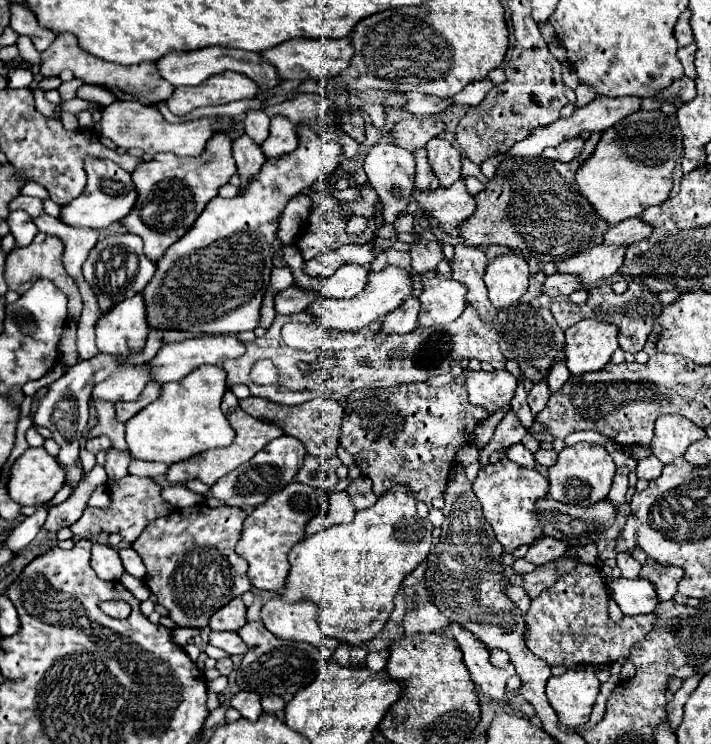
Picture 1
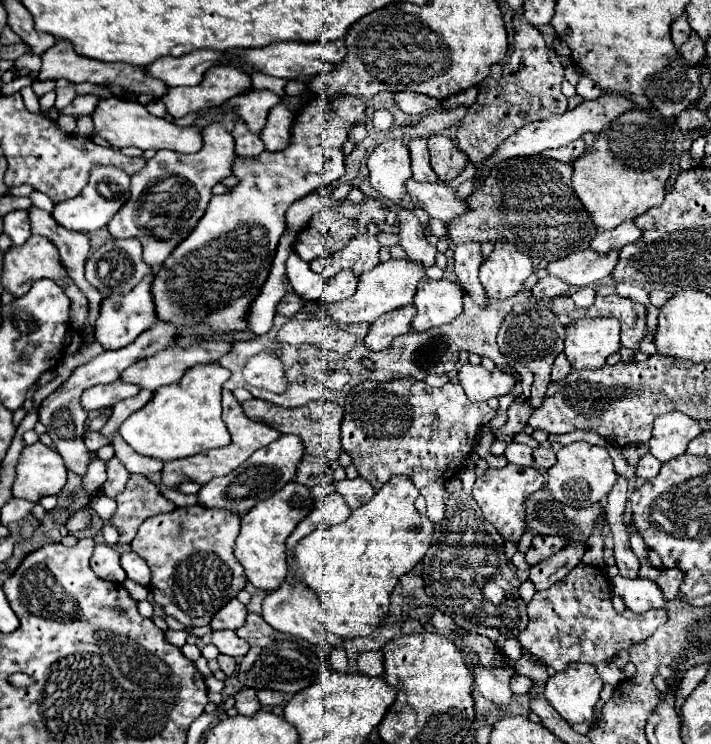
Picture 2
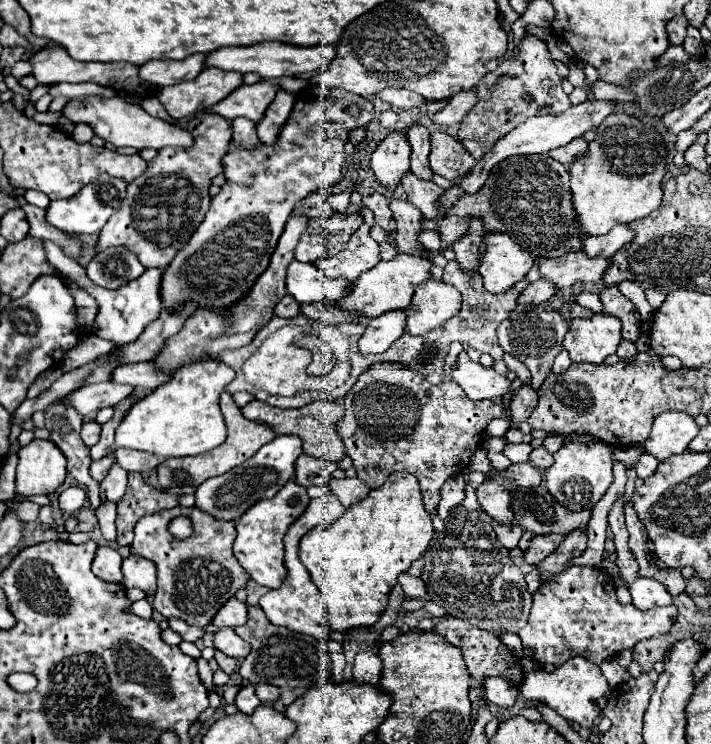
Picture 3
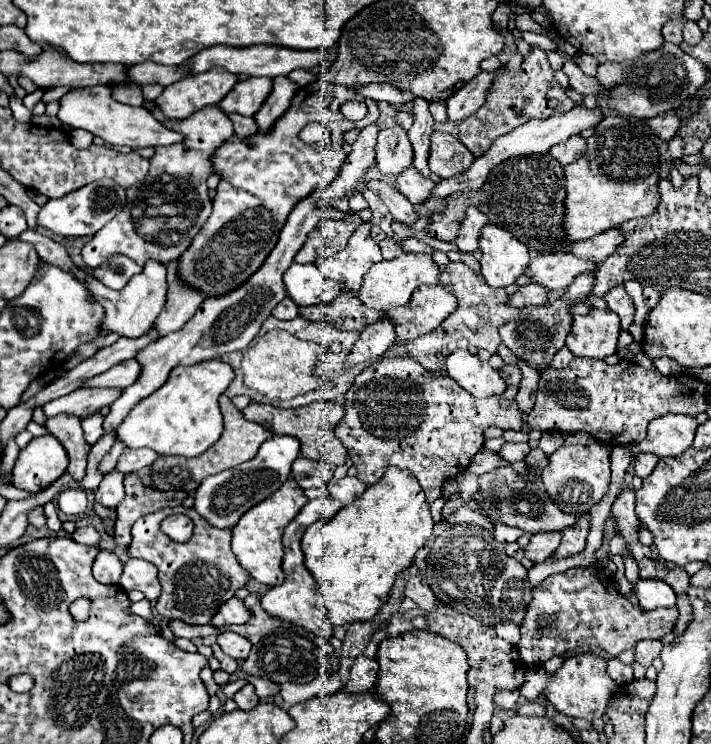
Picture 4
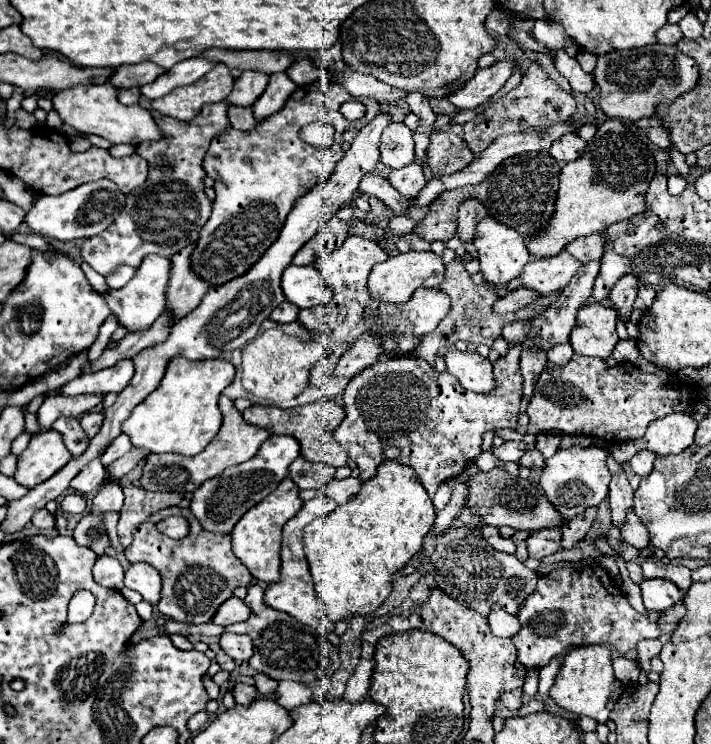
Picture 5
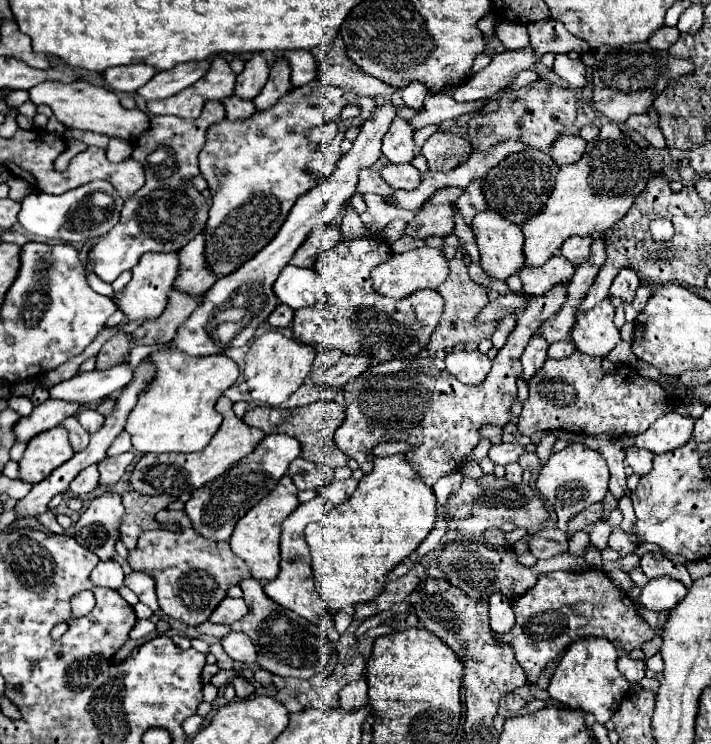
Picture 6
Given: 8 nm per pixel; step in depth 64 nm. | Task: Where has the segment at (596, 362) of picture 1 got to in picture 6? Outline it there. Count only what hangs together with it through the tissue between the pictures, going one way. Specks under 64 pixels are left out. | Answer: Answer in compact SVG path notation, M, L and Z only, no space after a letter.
M610 296L592 310L576 316L572 340L580 352L600 358L604 358L620 342L618 328L614 326L614 306Z

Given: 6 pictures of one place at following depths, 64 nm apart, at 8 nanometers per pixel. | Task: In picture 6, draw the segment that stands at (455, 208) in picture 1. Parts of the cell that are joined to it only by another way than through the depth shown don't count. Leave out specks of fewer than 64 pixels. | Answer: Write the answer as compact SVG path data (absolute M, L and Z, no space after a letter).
M382 164L380 168L380 176L392 186L392 188L404 188L404 190L412 190L420 184L420 172L412 166L412 164L404 164L404 166L394 166L394 164Z

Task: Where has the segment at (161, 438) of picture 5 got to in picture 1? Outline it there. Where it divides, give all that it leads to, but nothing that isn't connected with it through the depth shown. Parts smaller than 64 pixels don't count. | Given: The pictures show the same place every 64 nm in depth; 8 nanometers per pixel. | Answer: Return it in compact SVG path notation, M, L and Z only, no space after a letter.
M200 366L180 382L162 386L160 396L126 422L126 442L130 454L140 460L174 464L210 448L230 446L234 430L220 410L226 392L226 370L220 366Z

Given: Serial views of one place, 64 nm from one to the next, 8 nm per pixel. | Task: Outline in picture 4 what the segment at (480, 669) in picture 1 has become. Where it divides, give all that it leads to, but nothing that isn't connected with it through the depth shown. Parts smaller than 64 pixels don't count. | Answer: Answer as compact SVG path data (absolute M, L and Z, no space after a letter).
M502 690L494 696L494 702L498 708L506 708L506 710L514 710L518 706L518 698L520 698L520 690Z

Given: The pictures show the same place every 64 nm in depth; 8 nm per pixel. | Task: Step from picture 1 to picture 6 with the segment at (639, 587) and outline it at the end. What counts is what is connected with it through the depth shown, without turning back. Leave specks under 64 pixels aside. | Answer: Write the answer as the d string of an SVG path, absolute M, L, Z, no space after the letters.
M654 578L650 580L640 596L638 596L638 604L642 608L648 610L672 610L684 596L686 596L688 588L684 584L680 584L680 580L672 580L672 578Z

